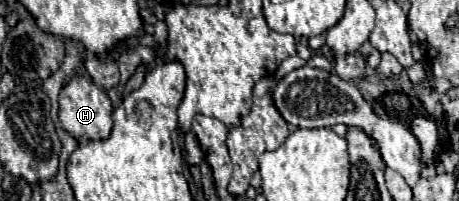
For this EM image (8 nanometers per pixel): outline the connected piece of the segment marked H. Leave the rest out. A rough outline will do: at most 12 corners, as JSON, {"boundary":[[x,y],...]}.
{"boundary":[[83,76],[59,94],[59,122],[79,138],[105,140],[113,106]]}

